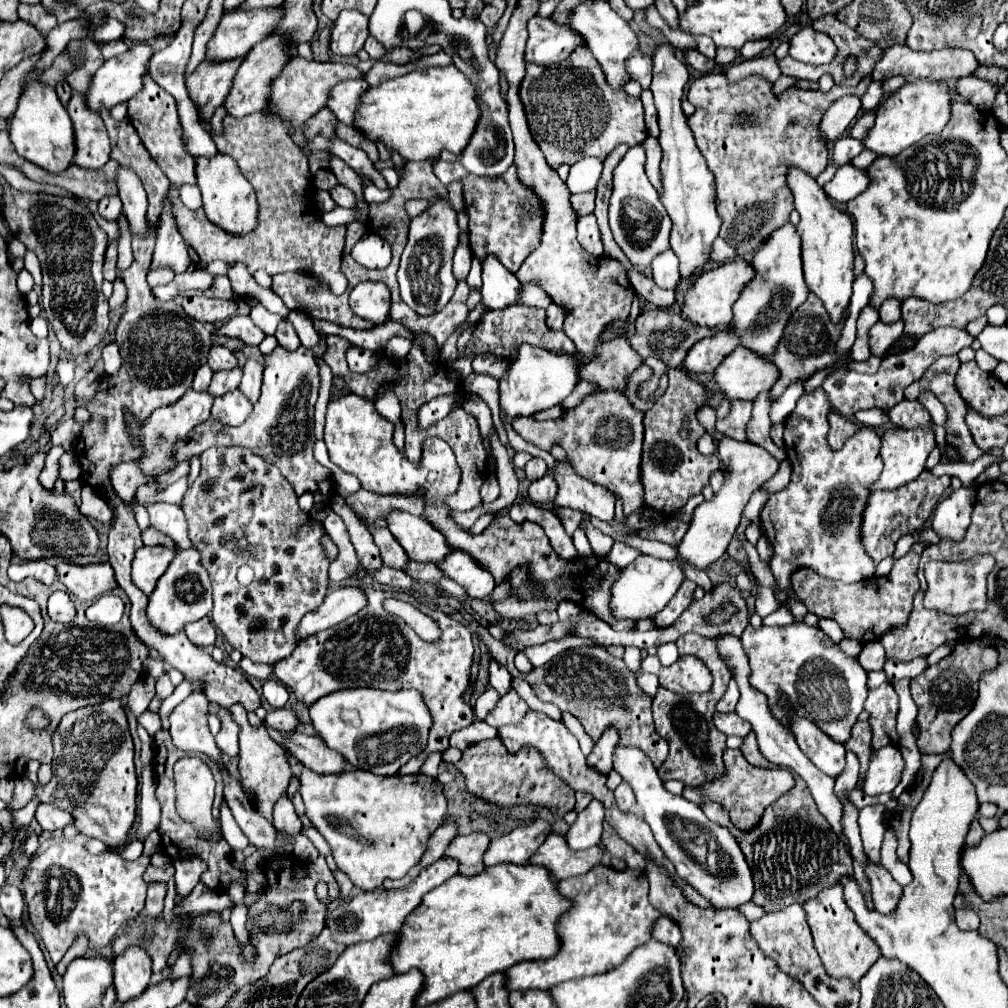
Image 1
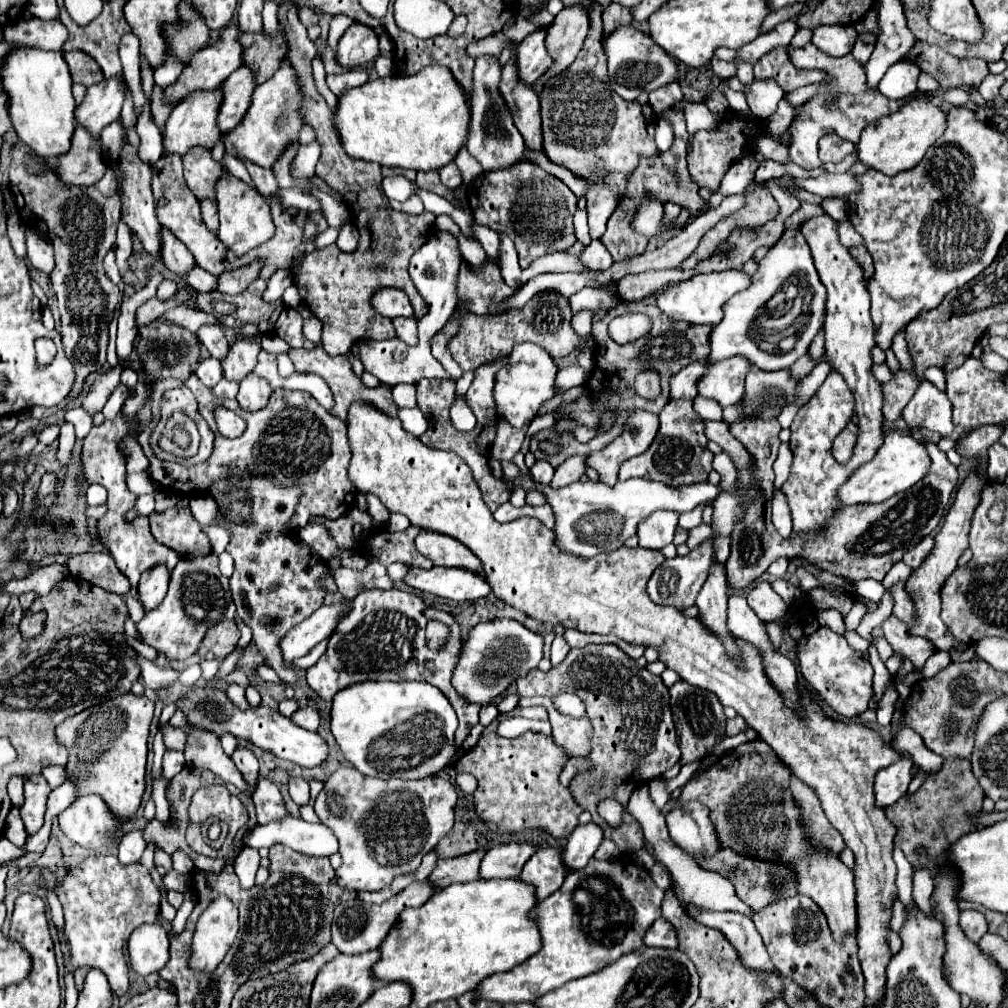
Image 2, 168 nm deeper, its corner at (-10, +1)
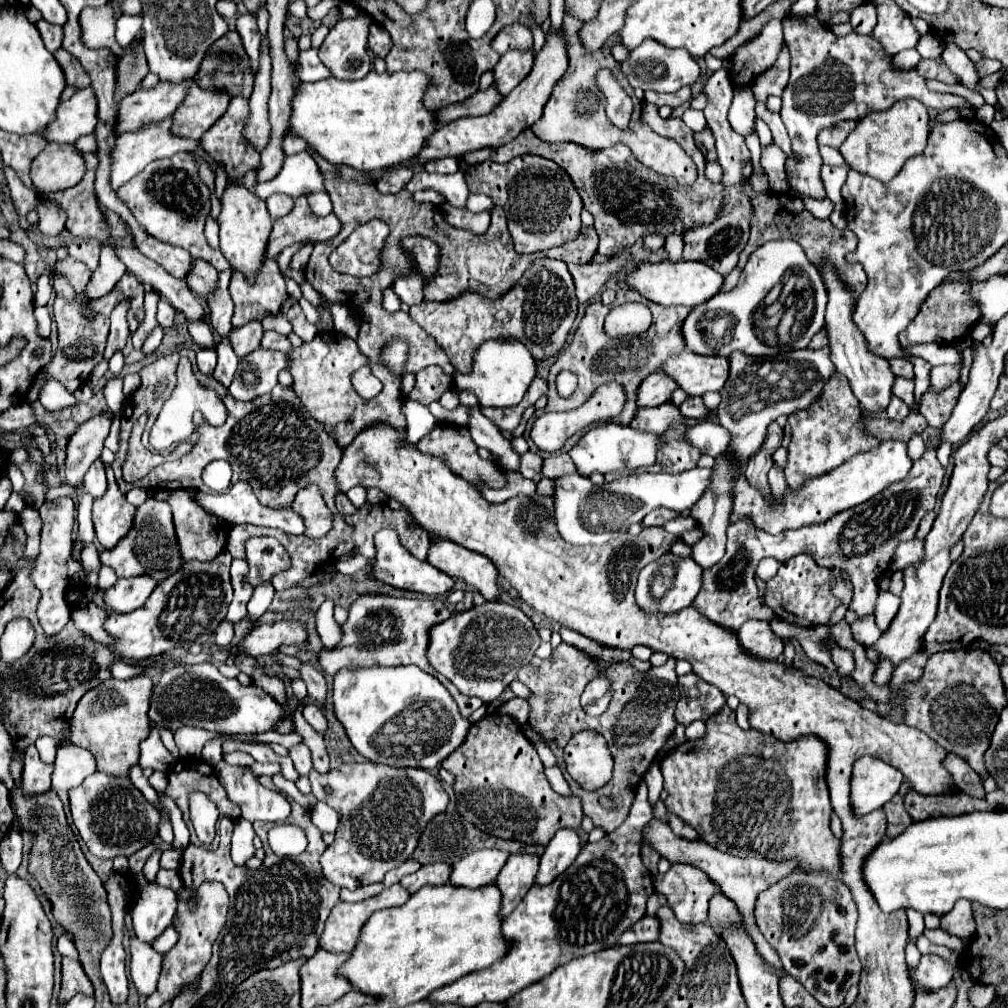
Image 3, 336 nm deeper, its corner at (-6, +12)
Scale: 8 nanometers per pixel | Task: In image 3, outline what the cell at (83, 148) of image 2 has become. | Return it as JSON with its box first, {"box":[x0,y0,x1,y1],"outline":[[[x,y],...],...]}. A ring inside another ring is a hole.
{"box":[30,144,84,194],"outline":[[[46,144],[46,148],[32,160],[30,178],[40,194],[62,192],[76,186],[84,176],[84,158],[76,154],[74,146]]]}

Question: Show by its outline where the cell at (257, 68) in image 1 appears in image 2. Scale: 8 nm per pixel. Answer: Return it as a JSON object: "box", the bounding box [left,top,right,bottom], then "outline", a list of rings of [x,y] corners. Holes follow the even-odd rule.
{"box":[218,65,256,133],"outline":[[[242,65],[238,71],[234,71],[234,75],[230,75],[230,79],[222,83],[224,101],[218,115],[218,127],[222,133],[232,131],[244,119],[252,103],[254,87],[256,87],[254,69],[250,69],[248,65]]]}

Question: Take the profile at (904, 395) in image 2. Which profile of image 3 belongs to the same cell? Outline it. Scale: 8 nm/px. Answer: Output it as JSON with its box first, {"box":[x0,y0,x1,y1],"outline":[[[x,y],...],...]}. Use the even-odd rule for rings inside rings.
{"box":[886,398,910,422],"outline":[[[892,398],[892,402],[890,402],[890,406],[886,408],[886,414],[888,414],[888,418],[890,420],[898,420],[898,422],[902,422],[908,414],[910,414],[910,410],[908,410],[908,406],[900,400],[900,398]]]}

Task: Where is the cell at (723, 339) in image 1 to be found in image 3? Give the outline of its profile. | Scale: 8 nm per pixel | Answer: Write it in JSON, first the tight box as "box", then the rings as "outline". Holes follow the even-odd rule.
{"box":[638,376,674,408],"outline":[[[646,376],[638,388],[638,408],[652,408],[660,406],[670,400],[674,392],[674,380],[666,380],[664,376]]]}

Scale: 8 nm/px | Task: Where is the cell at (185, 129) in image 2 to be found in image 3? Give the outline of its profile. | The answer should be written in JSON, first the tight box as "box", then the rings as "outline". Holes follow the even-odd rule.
{"box":[110,118,200,190],"outline":[[[170,118],[162,120],[162,124],[154,124],[154,128],[146,128],[146,132],[134,132],[130,136],[120,136],[110,152],[110,186],[114,190],[118,190],[122,184],[126,184],[130,178],[134,178],[138,172],[142,172],[144,166],[148,166],[154,160],[160,158],[170,158],[178,152],[190,152],[192,148],[200,146],[194,144],[194,140],[178,140],[178,136],[170,136],[170,132],[166,132],[166,128],[170,126]]]}

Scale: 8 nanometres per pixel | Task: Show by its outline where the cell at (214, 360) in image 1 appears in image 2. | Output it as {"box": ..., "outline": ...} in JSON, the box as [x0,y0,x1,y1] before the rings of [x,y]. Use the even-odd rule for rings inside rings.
{"box":[198,327,230,359],"outline":[[[202,327],[198,331],[198,339],[202,339],[202,345],[210,351],[212,357],[216,359],[226,359],[228,351],[230,351],[230,345],[224,337],[224,331],[220,327]]]}

